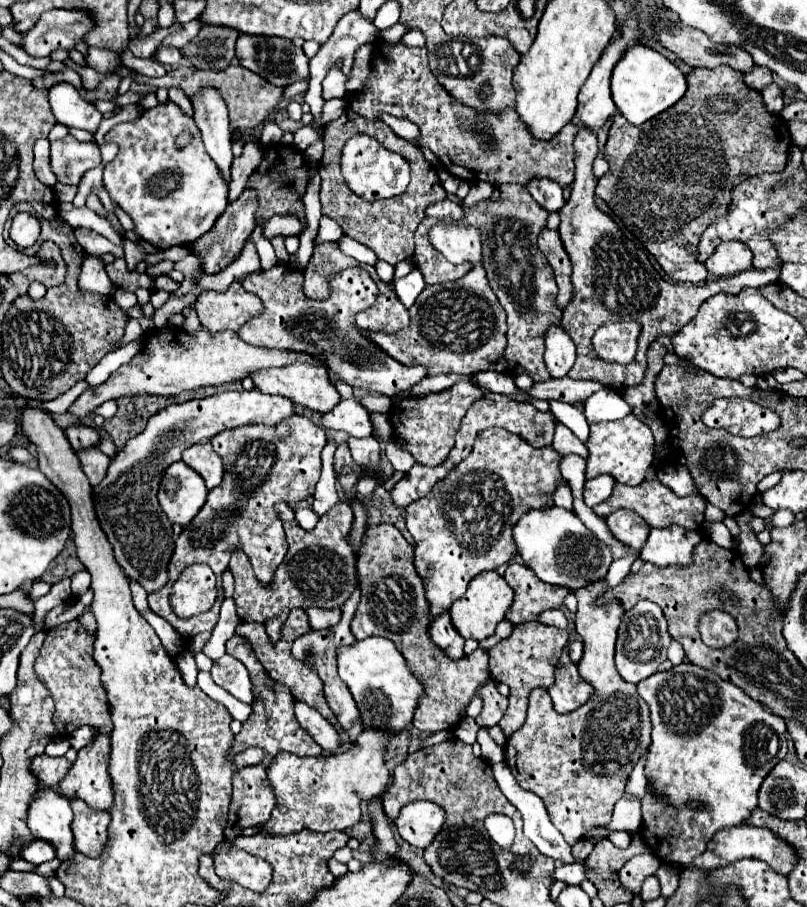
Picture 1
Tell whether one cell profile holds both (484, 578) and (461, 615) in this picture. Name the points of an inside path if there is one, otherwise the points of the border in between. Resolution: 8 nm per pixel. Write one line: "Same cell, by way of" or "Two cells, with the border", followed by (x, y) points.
Same cell, by way of (469, 606)

